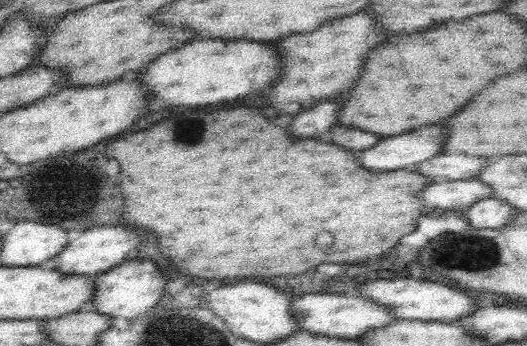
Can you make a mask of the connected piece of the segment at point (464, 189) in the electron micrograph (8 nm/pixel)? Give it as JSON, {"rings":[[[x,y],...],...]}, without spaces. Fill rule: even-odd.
{"rings":[[[477,177],[467,180],[434,182],[419,190],[421,201],[436,212],[454,211],[469,207],[476,202],[493,198],[493,189]]]}

